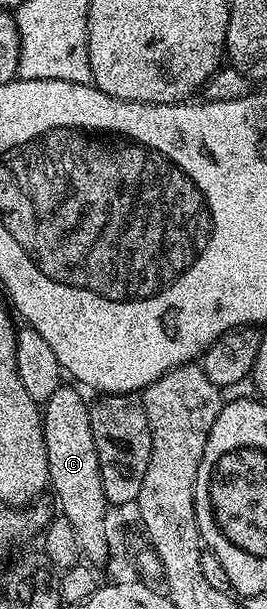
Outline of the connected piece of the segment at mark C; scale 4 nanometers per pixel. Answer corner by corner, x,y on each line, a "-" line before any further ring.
61,383
54,394
42,405
42,419
44,421
44,437
46,438
46,462
48,463
48,482
51,491
56,491
56,500
60,503
59,515
74,526
78,534
80,551
83,559
93,566
104,566
108,562
108,543
105,535
105,519
110,507
106,498
106,490
102,490
102,470
98,466
98,450
94,446
94,434
90,430
88,410
89,401
80,397
81,389
71,383

